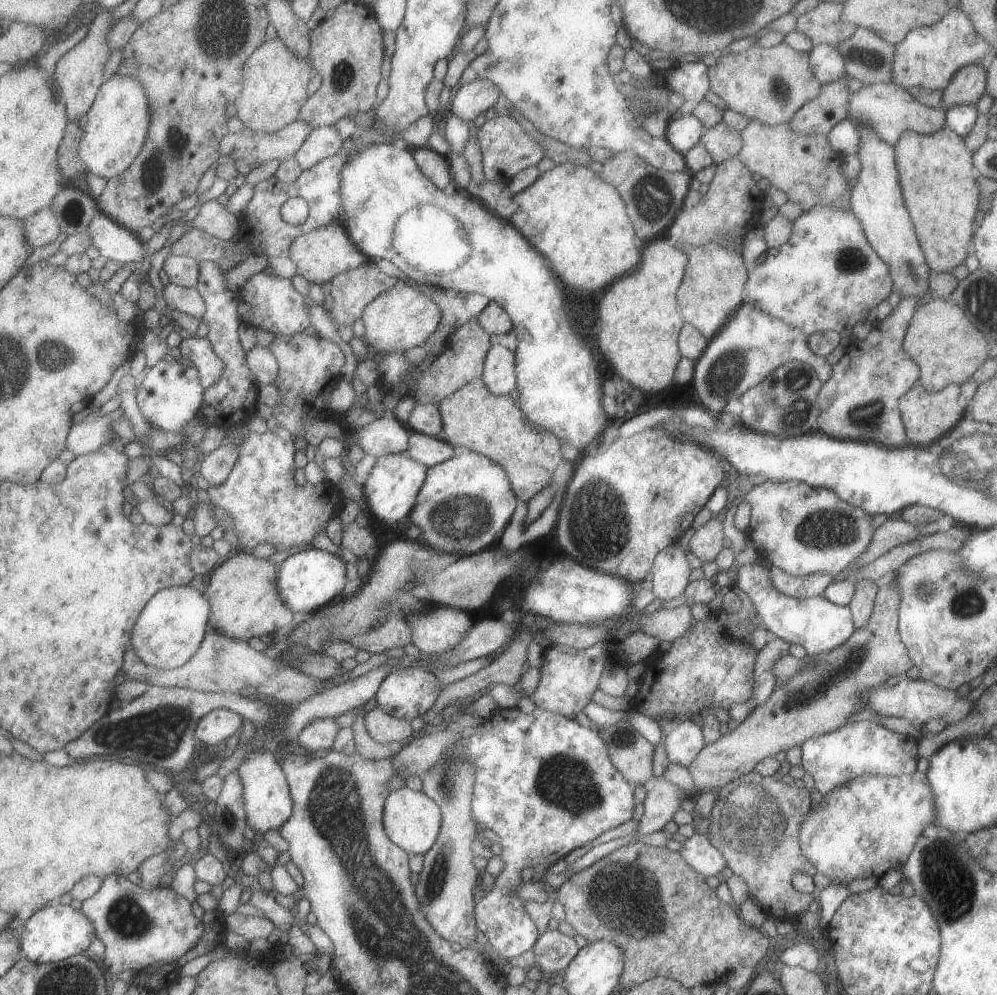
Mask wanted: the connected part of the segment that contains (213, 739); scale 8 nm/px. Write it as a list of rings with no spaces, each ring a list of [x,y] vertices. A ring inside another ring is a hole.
[[[216,709],[200,721],[196,736],[208,744],[228,744],[244,728],[244,717],[230,709]]]

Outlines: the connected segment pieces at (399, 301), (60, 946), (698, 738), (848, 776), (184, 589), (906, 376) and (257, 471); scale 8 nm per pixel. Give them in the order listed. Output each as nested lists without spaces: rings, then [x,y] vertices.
[[[400,284],[392,290],[383,292],[365,310],[363,320],[366,324],[367,342],[376,348],[378,355],[405,353],[410,349],[426,345],[436,334],[444,320],[440,305],[427,294],[413,286]]]
[[[71,905],[48,906],[38,910],[32,920],[28,920],[22,936],[25,958],[39,963],[55,963],[88,952],[88,948],[98,938],[95,922],[83,909]]]
[[[690,720],[676,722],[668,730],[663,743],[666,746],[669,762],[682,765],[687,769],[705,747],[702,727]]]
[[[855,721],[837,731],[810,737],[801,746],[801,764],[815,780],[815,788],[824,796],[863,774],[900,776],[913,773],[917,770],[919,759],[918,745],[918,740],[895,733],[875,722]]]
[[[184,585],[172,587],[160,591],[144,609],[140,617],[139,624],[135,628],[133,647],[138,654],[151,667],[161,669],[177,669],[190,662],[203,648],[204,641],[207,640],[208,631],[213,628],[212,603],[207,597],[206,590],[196,588],[196,586]]]
[[[902,297],[892,312],[883,320],[872,324],[869,335],[859,341],[851,338],[845,342],[845,353],[841,359],[832,365],[830,378],[823,382],[817,404],[820,407],[816,430],[840,440],[874,441],[875,443],[898,448],[909,443],[908,435],[898,410],[898,400],[920,378],[918,363],[910,358],[903,343],[910,319],[922,302],[918,297]]]
[[[280,426],[262,434],[251,432],[241,447],[242,456],[228,482],[208,489],[212,503],[225,509],[234,518],[235,531],[240,538],[238,550],[252,553],[260,544],[267,542],[272,542],[280,551],[308,544],[322,530],[326,531],[328,523],[343,510],[347,497],[333,482],[327,480],[314,484],[307,481],[303,486],[296,482],[296,450],[300,449],[300,443],[291,430]]]

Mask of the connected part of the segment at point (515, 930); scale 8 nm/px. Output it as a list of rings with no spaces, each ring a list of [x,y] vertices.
[[[499,707],[488,721],[486,726],[478,727],[473,737],[464,740],[464,756],[477,764],[475,815],[482,826],[498,834],[505,848],[500,856],[506,865],[495,888],[478,900],[477,918],[480,930],[490,940],[489,945],[508,960],[515,960],[534,949],[542,936],[527,911],[526,901],[517,895],[517,889],[528,882],[530,868],[540,863],[552,866],[576,848],[632,819],[635,784],[628,782],[611,761],[606,740],[598,736],[596,727],[584,727],[574,718],[540,708],[526,714],[519,708]]]

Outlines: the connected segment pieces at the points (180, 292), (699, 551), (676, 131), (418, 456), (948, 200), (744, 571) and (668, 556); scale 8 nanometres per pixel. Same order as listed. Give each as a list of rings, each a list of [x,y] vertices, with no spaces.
[[[174,282],[165,285],[163,296],[168,306],[202,319],[206,316],[208,305],[198,287],[183,287]]]
[[[714,515],[706,524],[695,530],[688,548],[703,563],[712,562],[724,548],[724,538],[723,522]]]
[[[692,113],[684,114],[684,117],[670,122],[666,128],[666,140],[680,153],[689,151],[696,146],[705,128]]]
[[[414,430],[410,448],[406,453],[417,461],[433,467],[454,458],[456,448],[448,440]]]
[[[947,124],[929,135],[907,130],[900,135],[895,149],[906,206],[929,270],[950,273],[972,254],[974,216],[979,206],[973,152]]]
[[[757,561],[756,563],[742,565],[734,570],[734,582],[752,600],[762,622],[765,624],[765,628],[770,631],[771,636],[781,638],[790,644],[800,644],[807,650],[807,654],[810,657],[823,655],[837,646],[843,645],[850,638],[850,635],[856,628],[848,605],[834,604],[827,601],[822,595],[816,595],[807,599],[797,599],[796,597],[788,596],[773,585],[770,574],[771,570],[766,567],[764,561],[760,564]]]
[[[667,546],[656,555],[650,572],[653,594],[661,601],[677,598],[690,584],[692,570],[684,550]]]

